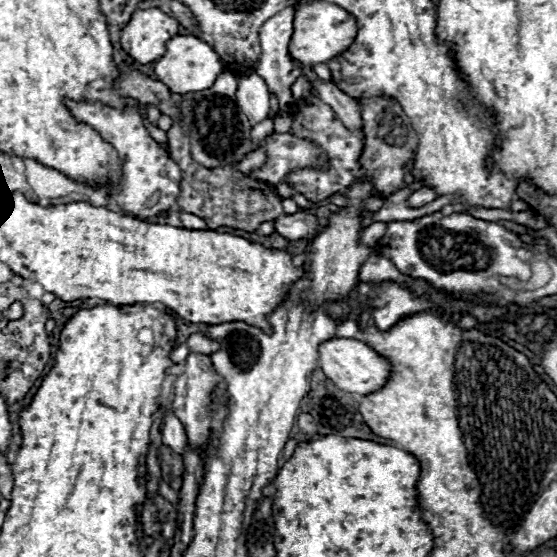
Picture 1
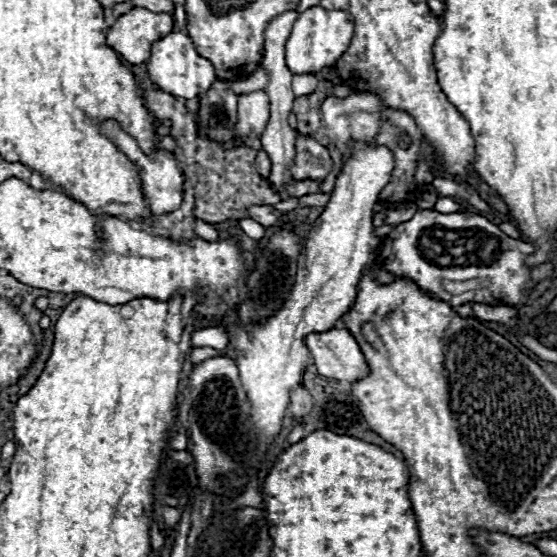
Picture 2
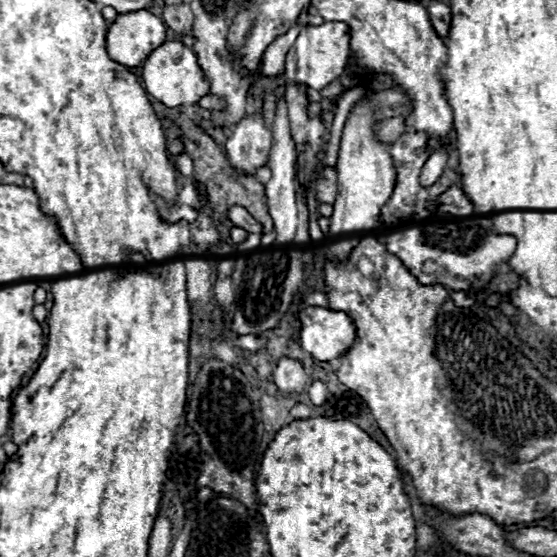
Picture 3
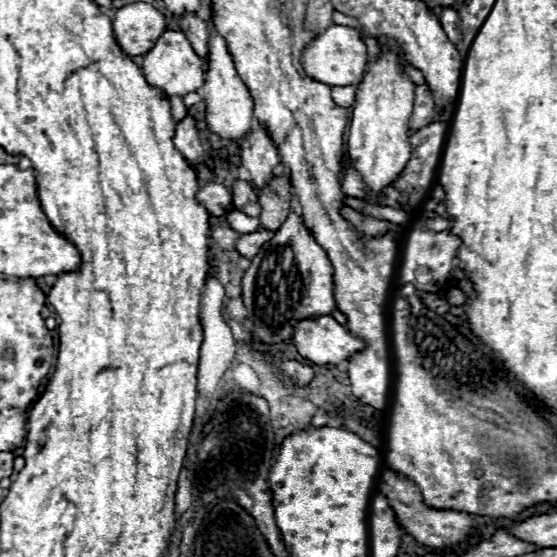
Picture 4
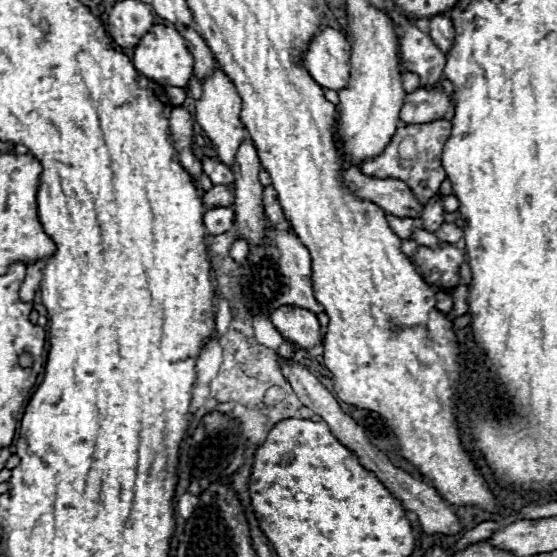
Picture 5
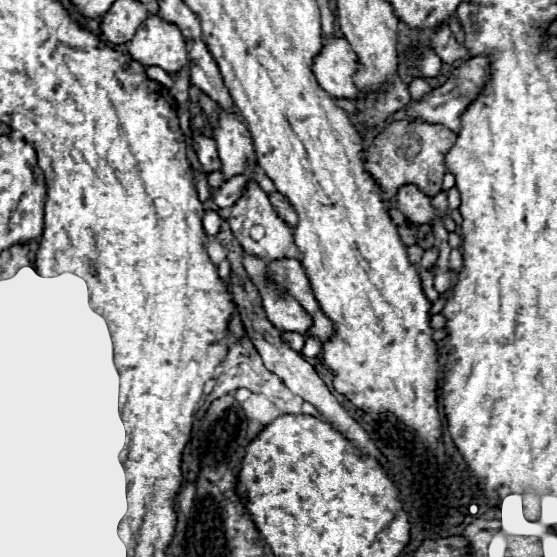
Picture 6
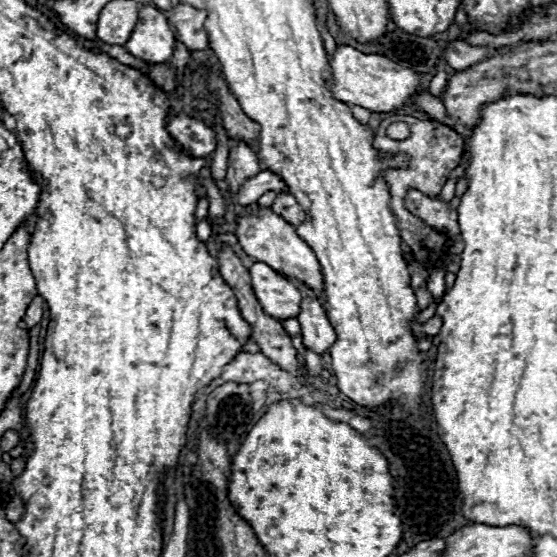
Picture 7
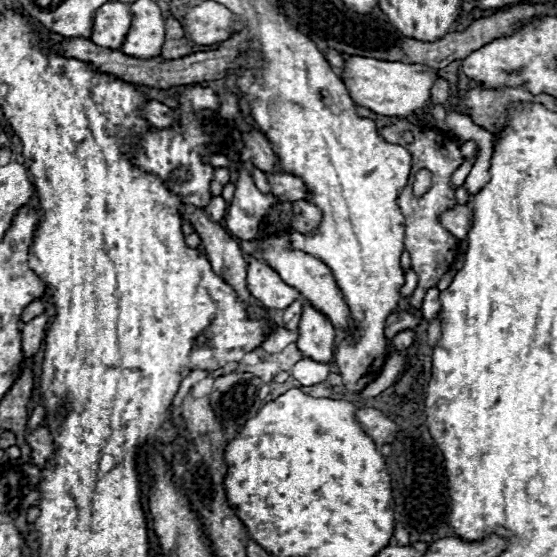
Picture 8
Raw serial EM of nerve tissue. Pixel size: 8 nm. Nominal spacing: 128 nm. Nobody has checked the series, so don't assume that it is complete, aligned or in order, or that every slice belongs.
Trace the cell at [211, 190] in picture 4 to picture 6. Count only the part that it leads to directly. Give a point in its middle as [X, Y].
[227, 195]

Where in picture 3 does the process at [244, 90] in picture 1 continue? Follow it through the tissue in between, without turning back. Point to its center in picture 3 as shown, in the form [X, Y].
[251, 144]

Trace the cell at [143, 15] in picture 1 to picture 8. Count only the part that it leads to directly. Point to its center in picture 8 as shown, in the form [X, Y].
[113, 21]

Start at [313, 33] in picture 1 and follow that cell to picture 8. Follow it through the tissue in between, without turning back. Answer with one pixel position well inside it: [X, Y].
[389, 88]

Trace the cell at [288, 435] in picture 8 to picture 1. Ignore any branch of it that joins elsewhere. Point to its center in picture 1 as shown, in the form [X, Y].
[349, 531]

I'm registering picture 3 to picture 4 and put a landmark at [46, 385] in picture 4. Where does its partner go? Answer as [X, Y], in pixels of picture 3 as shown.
[37, 372]

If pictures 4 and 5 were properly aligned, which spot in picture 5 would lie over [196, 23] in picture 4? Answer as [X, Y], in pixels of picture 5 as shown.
[188, 21]

